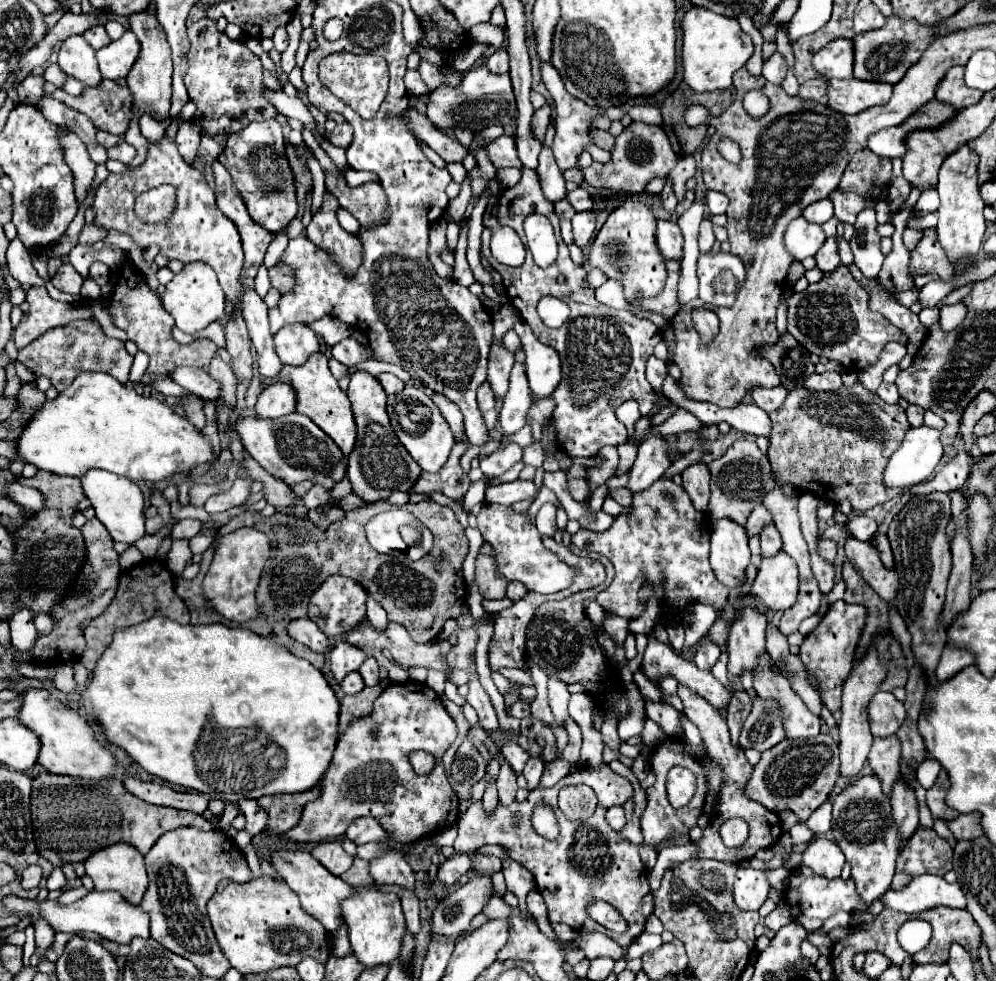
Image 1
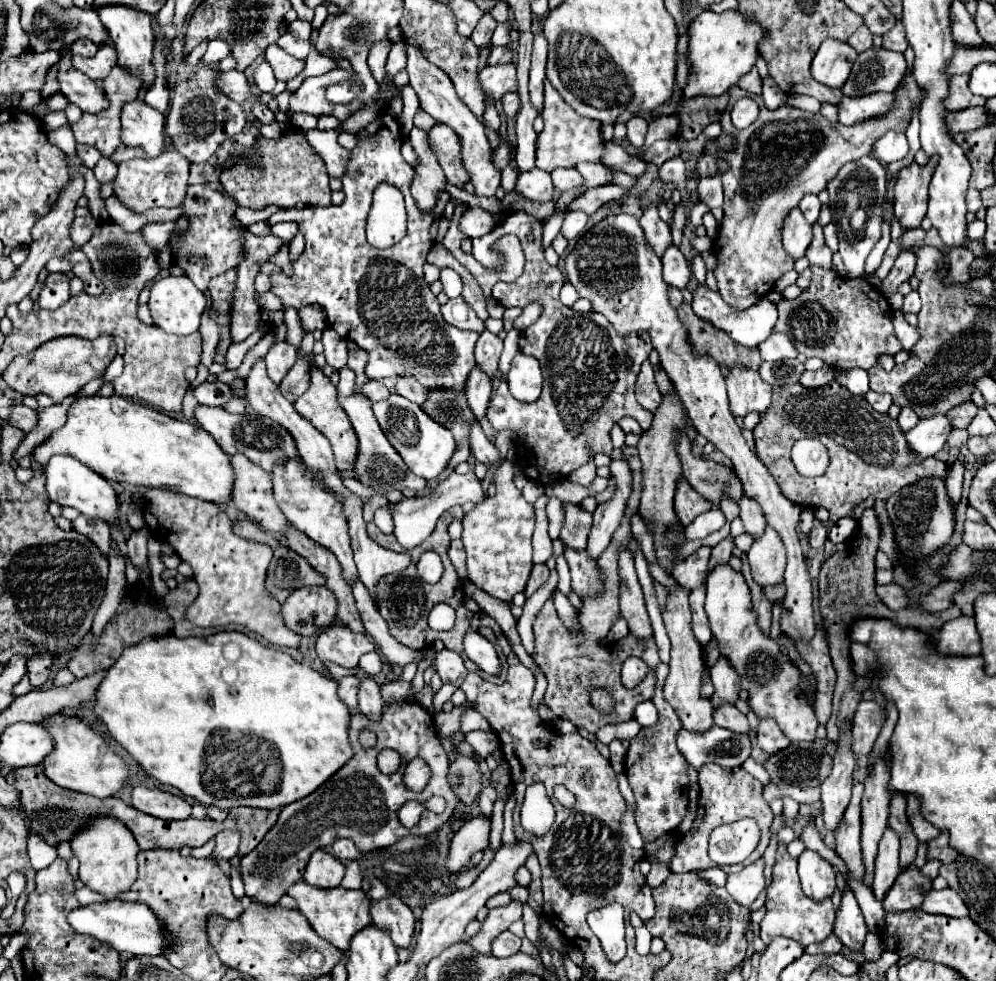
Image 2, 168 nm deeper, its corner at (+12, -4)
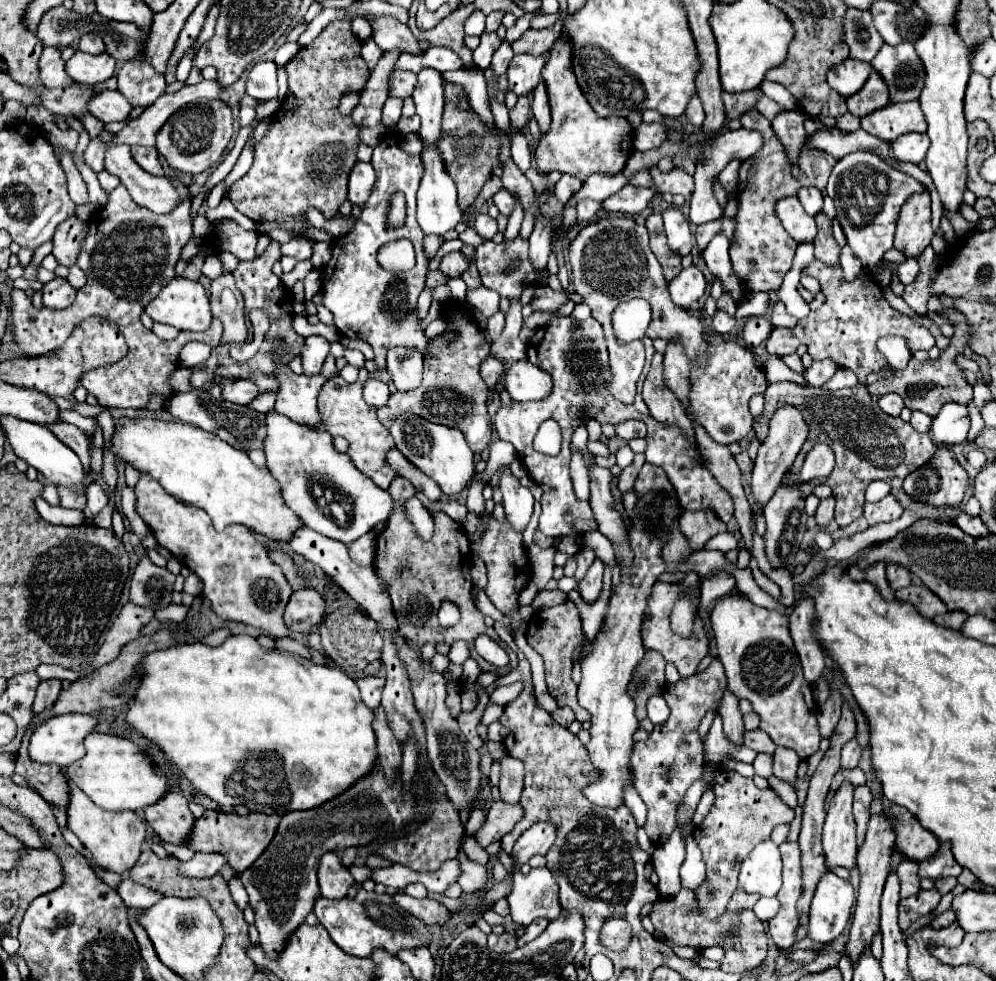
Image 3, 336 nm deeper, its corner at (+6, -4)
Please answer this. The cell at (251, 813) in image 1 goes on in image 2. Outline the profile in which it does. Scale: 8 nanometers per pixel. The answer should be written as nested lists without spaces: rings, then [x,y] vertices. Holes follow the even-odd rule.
[[[222,830],[216,836],[216,852],[212,852],[214,860],[226,858],[230,860],[232,856],[238,854],[238,844],[240,844],[240,836],[238,832],[230,832],[230,830]]]

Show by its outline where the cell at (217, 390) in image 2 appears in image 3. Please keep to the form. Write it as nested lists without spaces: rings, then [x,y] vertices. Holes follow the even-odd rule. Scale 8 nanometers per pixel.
[[[234,380],[222,386],[224,400],[234,404],[250,404],[258,396],[258,386],[250,380]]]

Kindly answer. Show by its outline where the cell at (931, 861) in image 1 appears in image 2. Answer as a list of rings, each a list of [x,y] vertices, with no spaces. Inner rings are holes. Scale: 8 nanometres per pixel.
[[[914,864],[906,866],[896,882],[892,884],[890,892],[886,892],[882,904],[886,912],[904,912],[914,910],[922,904],[922,892],[932,886],[932,880],[922,874],[922,870]]]

